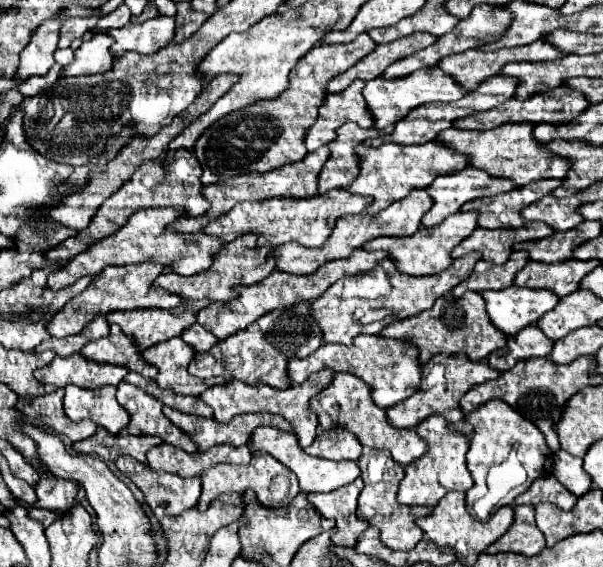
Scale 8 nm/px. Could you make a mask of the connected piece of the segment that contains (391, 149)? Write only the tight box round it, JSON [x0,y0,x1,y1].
[348,140,470,212]

